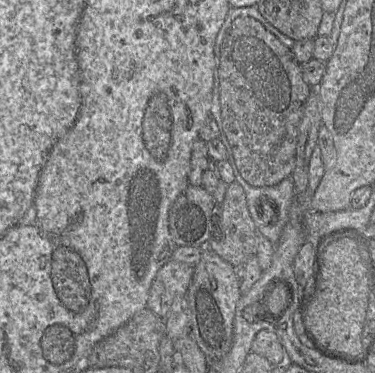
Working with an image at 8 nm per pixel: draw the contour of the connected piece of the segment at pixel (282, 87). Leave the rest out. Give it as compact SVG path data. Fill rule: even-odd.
M237 17L225 34L221 46L220 105L224 132L243 179L253 187L274 186L291 176L295 167L299 123L311 93L302 77L301 64L292 50L258 20Z

